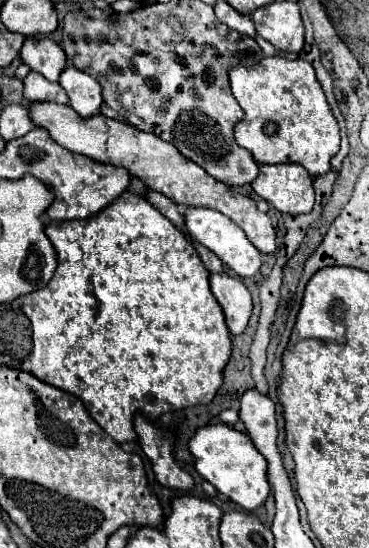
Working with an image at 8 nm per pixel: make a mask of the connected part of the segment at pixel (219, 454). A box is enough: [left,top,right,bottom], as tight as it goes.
[188,424,270,510]

